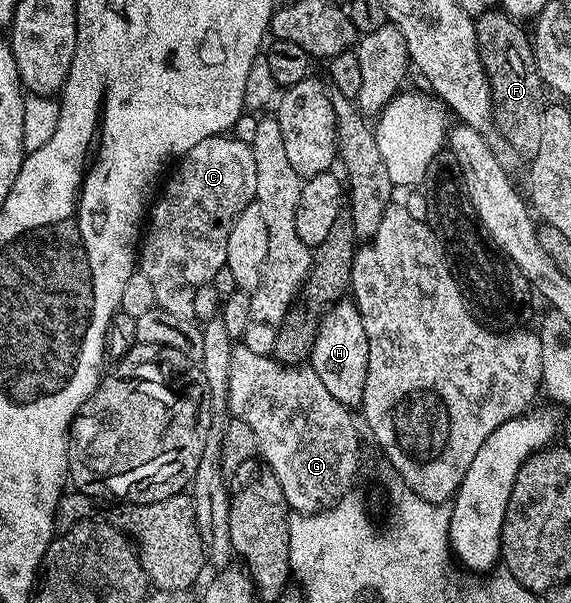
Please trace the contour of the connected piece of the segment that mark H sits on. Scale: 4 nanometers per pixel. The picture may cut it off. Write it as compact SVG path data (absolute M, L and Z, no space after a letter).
M342 298L335 301L327 308L319 321L319 329L316 330L316 338L312 344L309 357L309 366L321 378L321 382L347 408L358 409L363 403L365 394L365 374L369 366L369 338L365 338L365 325L361 322L361 314L357 310L355 301L350 298Z

